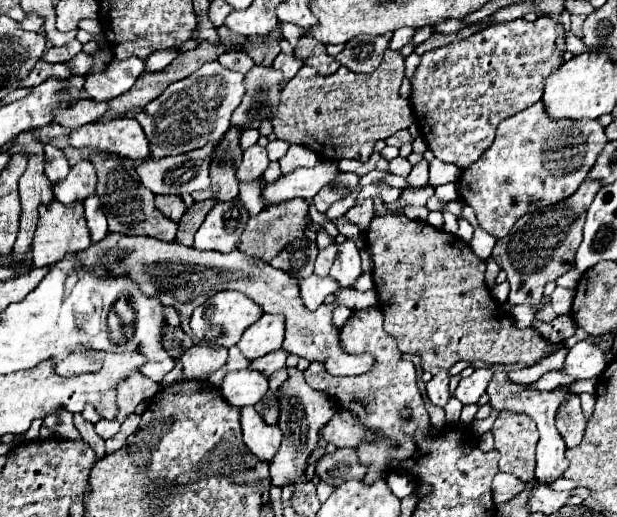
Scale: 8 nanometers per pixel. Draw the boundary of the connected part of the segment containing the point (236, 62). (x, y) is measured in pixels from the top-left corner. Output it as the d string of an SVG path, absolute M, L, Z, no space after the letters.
M236 50L228 52L228 54L222 54L218 60L220 60L222 66L226 66L230 70L236 70L236 72L242 72L242 74L246 74L248 68L252 68L252 64L254 64L244 52L236 52Z

